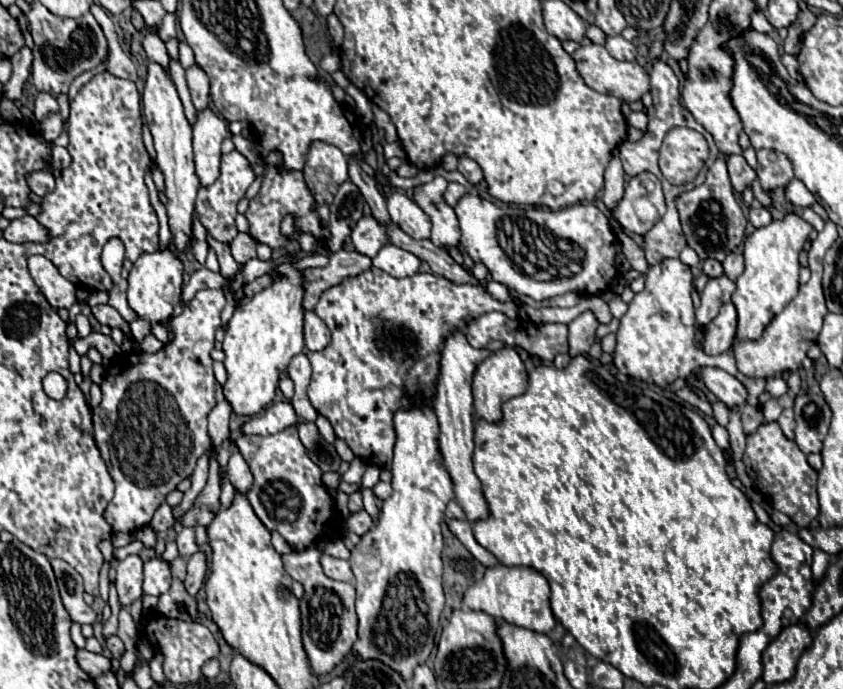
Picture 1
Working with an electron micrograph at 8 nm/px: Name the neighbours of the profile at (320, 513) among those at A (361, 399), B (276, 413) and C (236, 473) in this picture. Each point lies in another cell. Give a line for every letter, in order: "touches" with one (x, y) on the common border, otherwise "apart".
A: apart
B: touches (270, 433)
C: touches (249, 469)

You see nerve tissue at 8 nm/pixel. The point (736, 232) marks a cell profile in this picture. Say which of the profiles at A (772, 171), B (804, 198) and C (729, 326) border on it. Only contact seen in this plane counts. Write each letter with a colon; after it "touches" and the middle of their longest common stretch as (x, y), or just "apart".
A: apart
B: apart
C: apart

